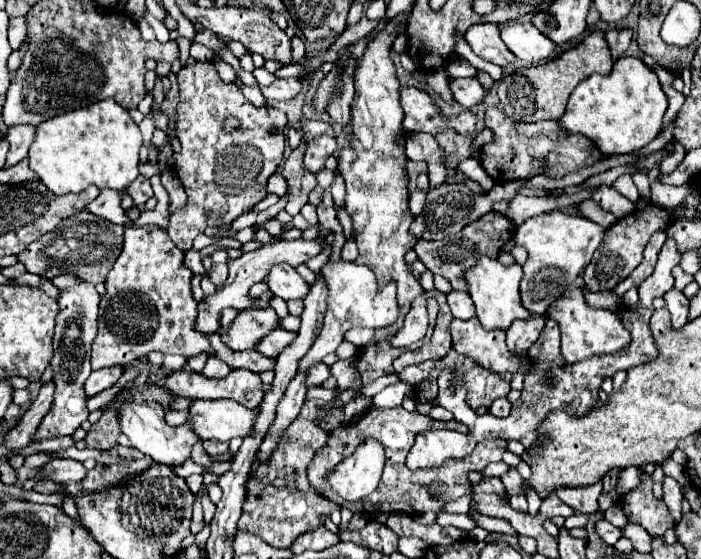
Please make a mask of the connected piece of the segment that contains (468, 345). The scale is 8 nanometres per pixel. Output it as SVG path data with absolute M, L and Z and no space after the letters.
M476 316L470 320L454 318L450 324L452 332L452 348L490 372L516 374L520 370L522 360L526 354L514 354L506 346L506 332L504 330L484 330Z

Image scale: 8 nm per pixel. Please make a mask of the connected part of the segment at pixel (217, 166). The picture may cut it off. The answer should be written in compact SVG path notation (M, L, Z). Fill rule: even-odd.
M196 62L178 72L180 104L176 136L182 152L174 154L174 172L184 184L188 204L170 216L168 236L180 250L190 250L192 240L208 226L232 224L266 198L268 178L284 160L286 114L276 108L256 108L236 84L226 84L212 62ZM234 116L238 128L226 132L224 120Z

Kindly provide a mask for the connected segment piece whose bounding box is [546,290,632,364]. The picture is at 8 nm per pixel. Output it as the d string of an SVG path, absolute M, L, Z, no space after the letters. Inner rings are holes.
M572 290L566 296L558 298L546 312L548 318L554 318L560 324L562 332L562 356L566 364L574 364L584 358L592 356L604 356L604 354L614 354L624 348L628 348L628 342L632 340L628 330L622 326L622 322L614 316L610 310L596 310L590 308L584 302L584 292L582 290Z

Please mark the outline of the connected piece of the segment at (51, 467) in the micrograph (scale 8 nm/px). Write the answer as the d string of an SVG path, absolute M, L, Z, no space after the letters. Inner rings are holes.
M54 458L52 462L44 464L38 472L38 478L30 478L24 484L24 490L32 490L36 482L52 480L52 482L82 482L86 476L86 468L82 462L72 458Z

